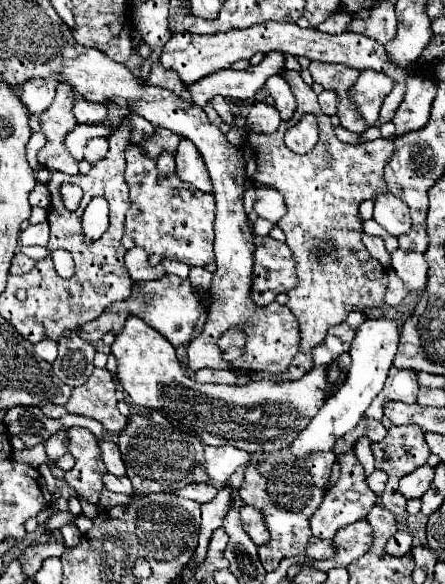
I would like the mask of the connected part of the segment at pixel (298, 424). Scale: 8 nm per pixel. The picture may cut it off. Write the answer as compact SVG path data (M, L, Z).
M129 316L121 332L115 334L115 342L111 344L111 354L117 360L117 372L115 378L119 380L121 388L129 394L131 402L143 408L153 408L153 410L163 410L165 414L175 414L181 420L185 420L185 426L195 430L195 434L201 436L205 444L211 446L223 446L229 444L233 448L241 448L245 452L275 452L283 450L293 440L297 438L297 432L301 428L307 428L307 424L313 420L313 416L319 412L321 404L333 396L333 392L345 382L345 376L337 380L337 384L327 382L327 366L315 366L311 372L307 372L303 378L295 382L271 382L271 380L261 380L261 382L249 382L245 386L223 386L223 384L199 384L197 380L187 378L183 368L179 366L179 360L175 356L175 348L167 338L157 334L151 326L147 326L141 318Z

